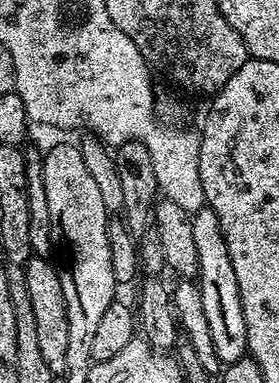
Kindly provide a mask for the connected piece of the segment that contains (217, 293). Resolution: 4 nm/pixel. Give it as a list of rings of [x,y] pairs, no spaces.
[[[208,205],[201,207],[192,216],[191,230],[195,237],[195,250],[199,255],[195,282],[203,297],[203,310],[207,316],[207,325],[211,328],[211,341],[215,341],[215,353],[222,364],[228,365],[247,355],[247,325],[243,321],[239,285],[235,285],[235,269],[231,269],[231,257],[227,253],[227,241],[223,237],[219,217],[215,217]]]

